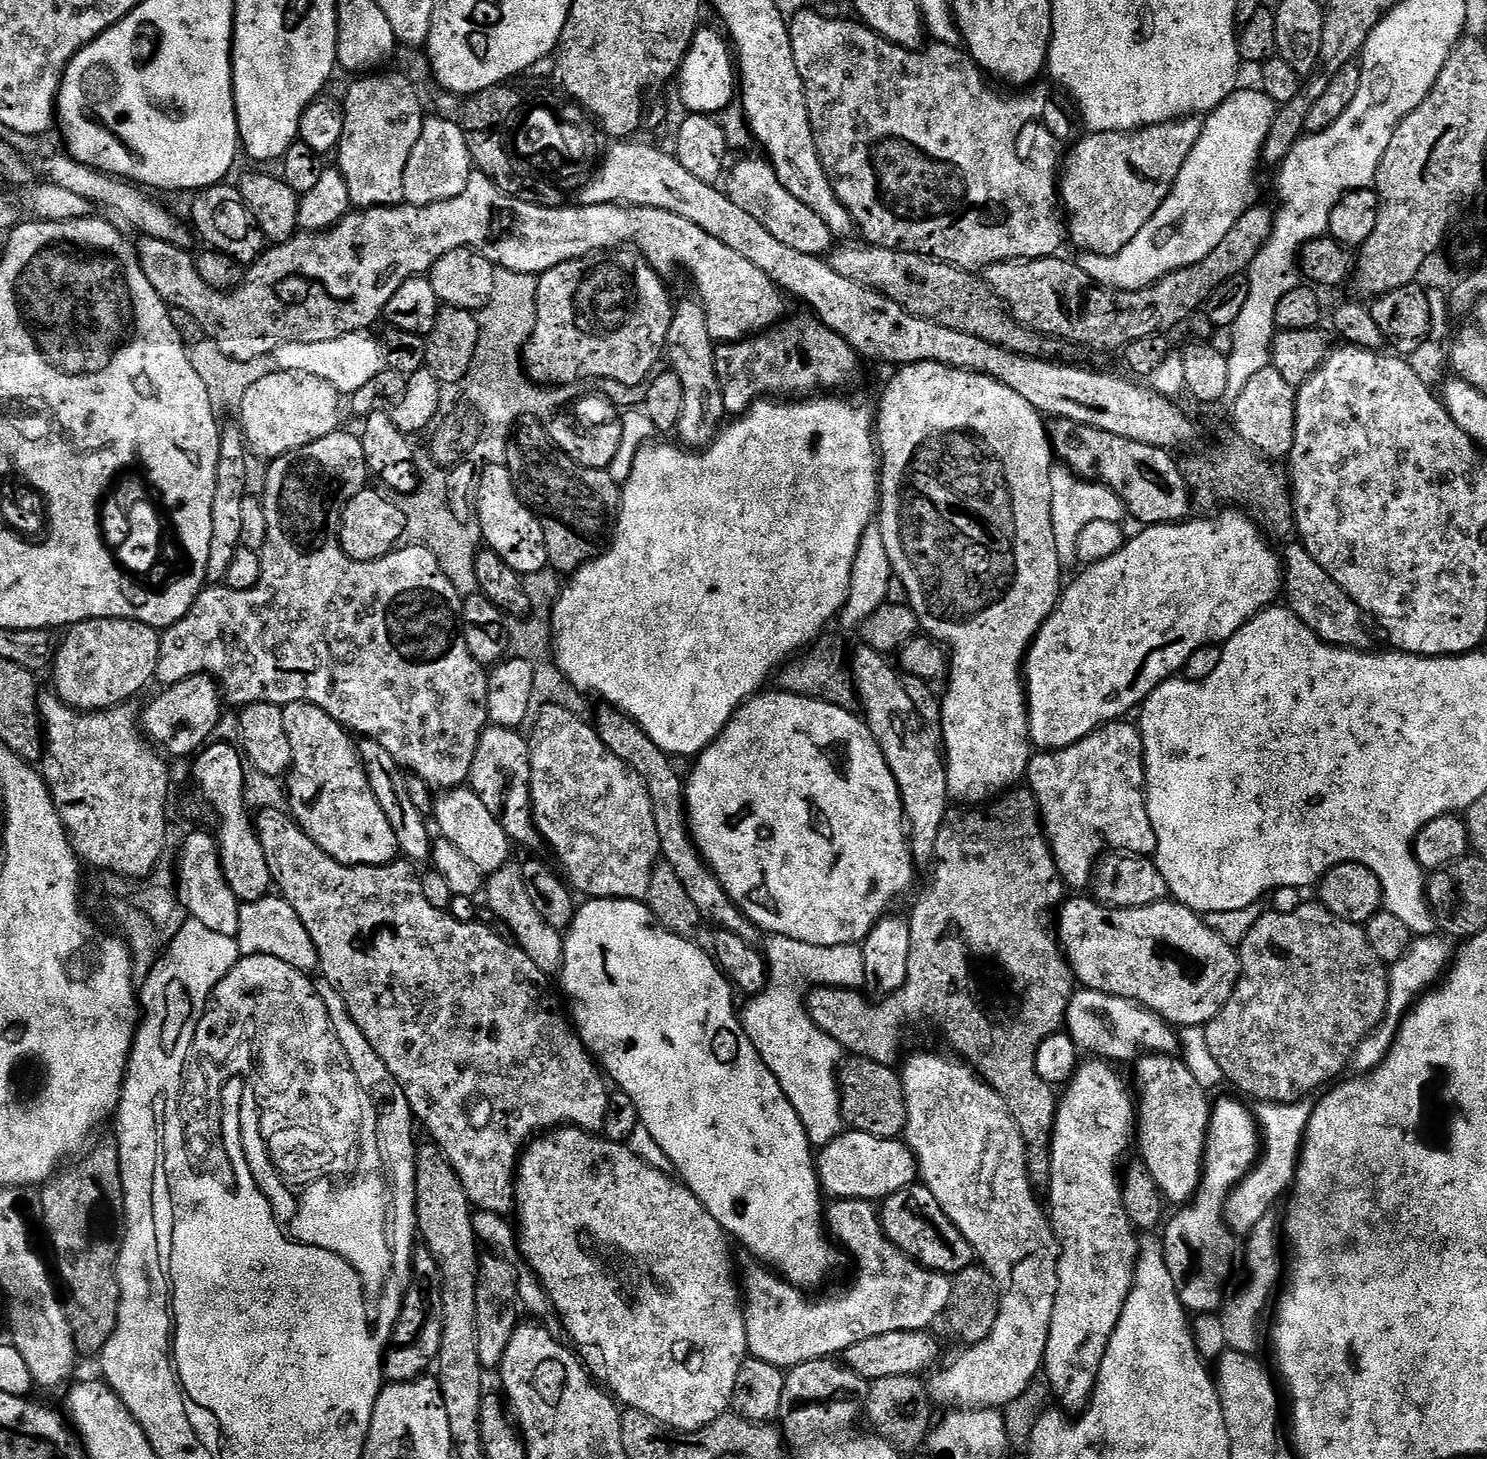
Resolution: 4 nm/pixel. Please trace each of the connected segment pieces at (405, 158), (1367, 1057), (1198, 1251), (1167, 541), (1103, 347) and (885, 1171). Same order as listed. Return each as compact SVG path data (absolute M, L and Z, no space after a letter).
M395 70L361 75L351 81L342 107L342 138L334 153L334 164L346 180L352 208L394 208L405 203L406 162L410 162L410 154L422 138L426 119L410 82Z
M1441 937L1438 938L1422 938L1415 939L1408 949L1406 955L1404 955L1396 964L1391 965L1389 969L1388 980L1388 1000L1387 1000L1387 1014L1383 1024L1374 1030L1362 1043L1356 1048L1356 1053L1353 1056L1353 1067L1358 1068L1358 1072L1366 1074L1376 1067L1378 1067L1384 1060L1386 1053L1392 1048L1392 1044L1395 1040L1396 1029L1399 1028L1400 1021L1407 1015L1407 1011L1412 1005L1426 992L1431 989L1444 975L1449 967L1452 954L1449 948L1444 944L1446 943Z
M1228 1098L1215 1101L1208 1123L1200 1188L1196 1197L1162 1228L1166 1266L1170 1266L1170 1278L1174 1278L1178 1298L1189 1314L1219 1313L1225 1303L1224 1287L1232 1276L1232 1263L1238 1260L1238 1244L1236 1248L1236 1240L1224 1221L1224 1203L1232 1187L1237 1187L1252 1171L1261 1151L1262 1137L1253 1111Z
M1224 510L1211 518L1200 518L1195 520L1189 518L1178 524L1154 524L1145 527L1144 532L1140 532L1136 537L1129 539L1118 550L1118 554L1110 554L1097 564L1089 564L1083 569L1084 573L1065 587L1060 593L1060 603L1050 614L1050 618L1038 630L1038 634L1032 640L1028 648L1028 654L1022 669L1022 675L1026 685L1026 695L1028 697L1028 731L1030 739L1037 749L1055 750L1074 746L1082 738L1086 738L1104 724L1119 721L1128 711L1139 709L1144 700L1151 692L1164 684L1167 680L1173 679L1183 669L1186 658L1194 654L1207 644L1223 645L1225 640L1229 640L1246 622L1250 622L1256 615L1273 603L1272 600L1282 592L1282 560L1274 549L1268 548L1269 541L1262 531L1261 525L1247 511L1244 510Z
M1259 206L1247 208L1242 214L1242 218L1238 218L1238 222L1234 222L1234 226L1230 226L1230 234L1226 234L1226 238L1222 238L1222 242L1218 242L1218 246L1214 246L1214 250L1210 250L1210 254L1206 254L1206 258L1202 258L1202 262L1194 262L1190 266L1174 270L1170 274L1166 274L1162 277L1161 280L1155 280L1150 286L1139 288L1138 290L1130 290L1129 292L1124 292L1121 288L1106 288L1103 284L1094 282L1094 278L1090 278L1090 274L1083 272L1079 263L1072 261L1071 264L1068 260L1060 260L1061 257L1059 255L1047 256L1041 260L1021 260L1019 262L1007 260L1006 262L998 262L983 269L982 278L988 283L989 290L998 297L1001 304L1011 312L1012 317L1017 320L1018 323L1025 324L1026 327L1031 328L1033 332L1038 332L1041 336L1055 338L1061 342L1067 342L1067 340L1069 340L1072 344L1081 344L1082 347L1093 348L1096 352L1119 353L1130 342L1138 342L1138 338L1150 338L1151 336L1163 336L1171 333L1171 328L1178 327L1191 312L1199 313L1201 309L1203 309L1204 303L1210 298L1210 294L1214 290L1218 290L1218 286L1222 286L1222 282L1226 282L1235 276L1244 276L1248 268L1254 262L1254 258L1259 254L1261 246L1264 245L1264 241L1267 240L1268 235L1272 232L1273 219L1274 212L1271 207L1269 209L1259 208Z
M845 1130L819 1149L815 1161L821 1189L838 1200L883 1202L890 1194L908 1188L918 1180L916 1156L900 1138L887 1140L874 1134Z

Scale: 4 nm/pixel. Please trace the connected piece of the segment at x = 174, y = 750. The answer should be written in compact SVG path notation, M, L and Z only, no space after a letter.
M191 676L182 682L165 687L161 692L164 693L157 700L149 702L148 709L143 709L144 735L153 745L163 749L169 757L195 757L213 739L212 731L220 724L222 693L219 684L211 676Z

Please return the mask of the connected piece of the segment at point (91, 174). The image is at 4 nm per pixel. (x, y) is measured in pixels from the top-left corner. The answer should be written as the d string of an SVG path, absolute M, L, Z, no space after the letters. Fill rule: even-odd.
M67 151L52 152L41 162L38 172L47 183L70 190L79 197L92 201L93 205L109 208L117 212L134 231L140 232L141 237L149 236L158 238L158 242L170 242L174 246L188 250L193 246L194 236L187 227L180 225L180 220L164 205L155 200L155 195L149 194L143 187L129 181L122 180L118 176L111 176L108 172L97 172L96 169L78 163L72 159ZM44 175L44 176L42 176ZM148 195L148 196L147 196ZM188 232L189 233L188 233Z

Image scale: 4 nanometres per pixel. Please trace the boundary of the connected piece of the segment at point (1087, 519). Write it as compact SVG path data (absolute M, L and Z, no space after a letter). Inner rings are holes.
M1063 466L1053 467L1050 474L1050 518L1054 522L1054 547L1058 550L1061 569L1077 567L1078 534L1082 534L1082 530L1090 526L1090 522L1099 520L1120 522L1125 516L1126 509L1118 494L1114 494L1105 484L1084 480Z

